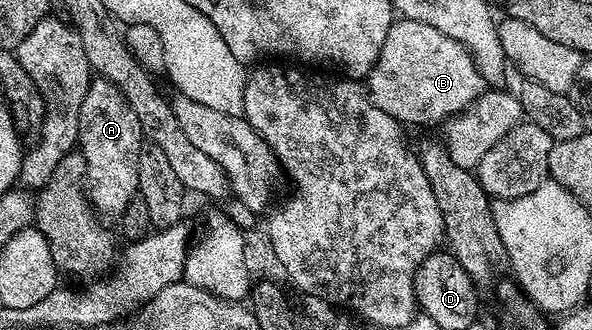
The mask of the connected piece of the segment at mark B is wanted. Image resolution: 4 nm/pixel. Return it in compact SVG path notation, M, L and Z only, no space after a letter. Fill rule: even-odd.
M395 19L389 27L389 35L385 35L381 55L377 55L377 63L365 79L365 88L373 104L381 107L385 115L410 127L431 125L434 121L446 122L448 117L453 117L473 105L484 93L485 84L481 72L474 65L471 53L457 40L443 35L441 31L426 23Z

